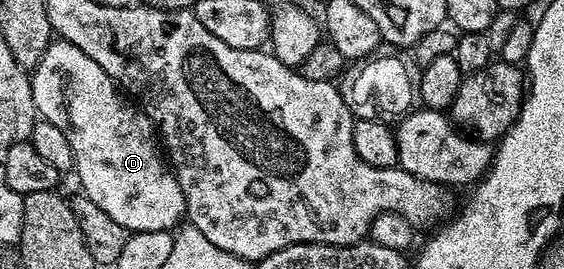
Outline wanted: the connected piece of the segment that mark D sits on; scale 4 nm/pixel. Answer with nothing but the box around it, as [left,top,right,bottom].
[28,39,186,233]

